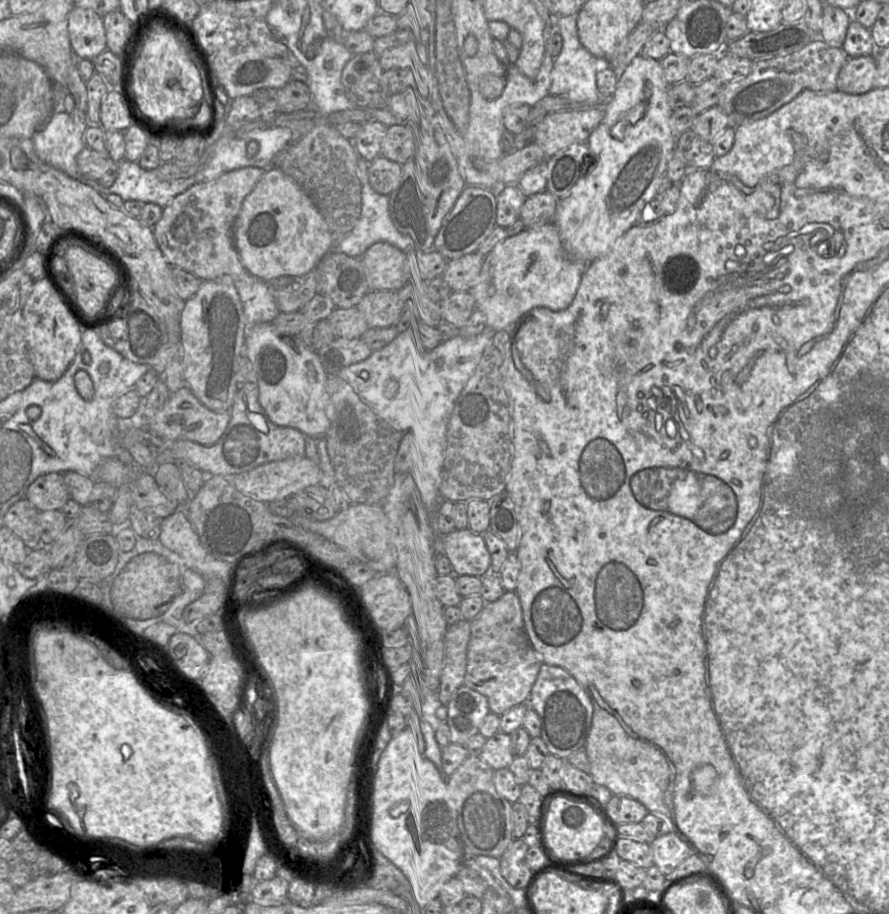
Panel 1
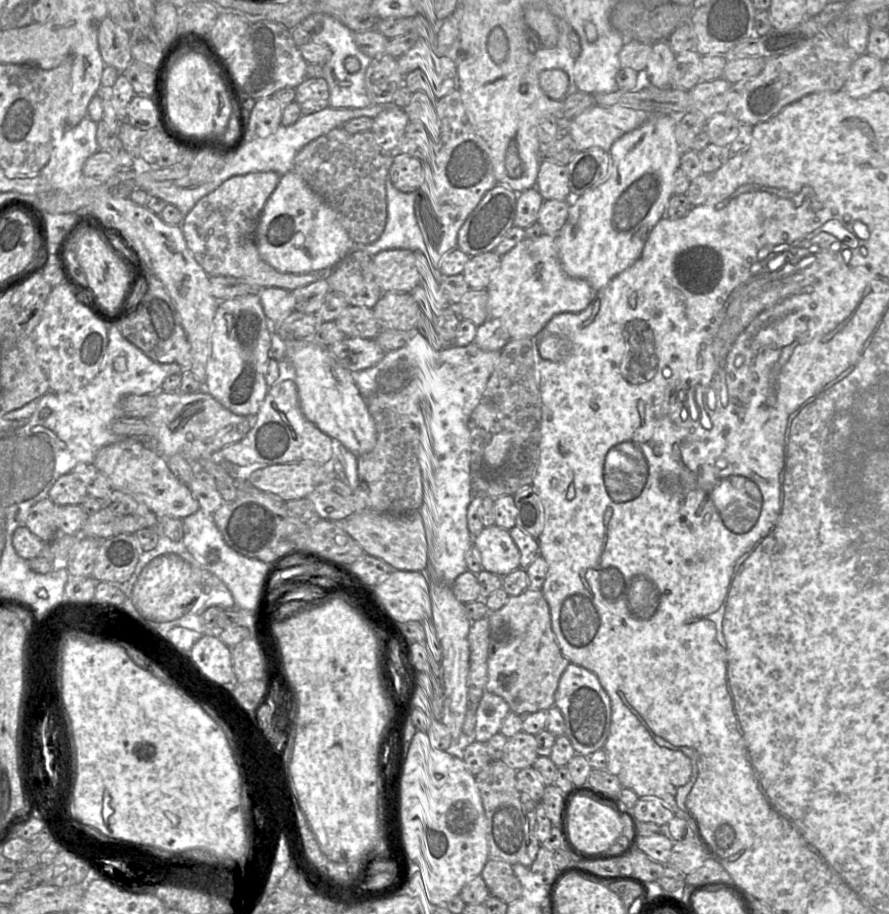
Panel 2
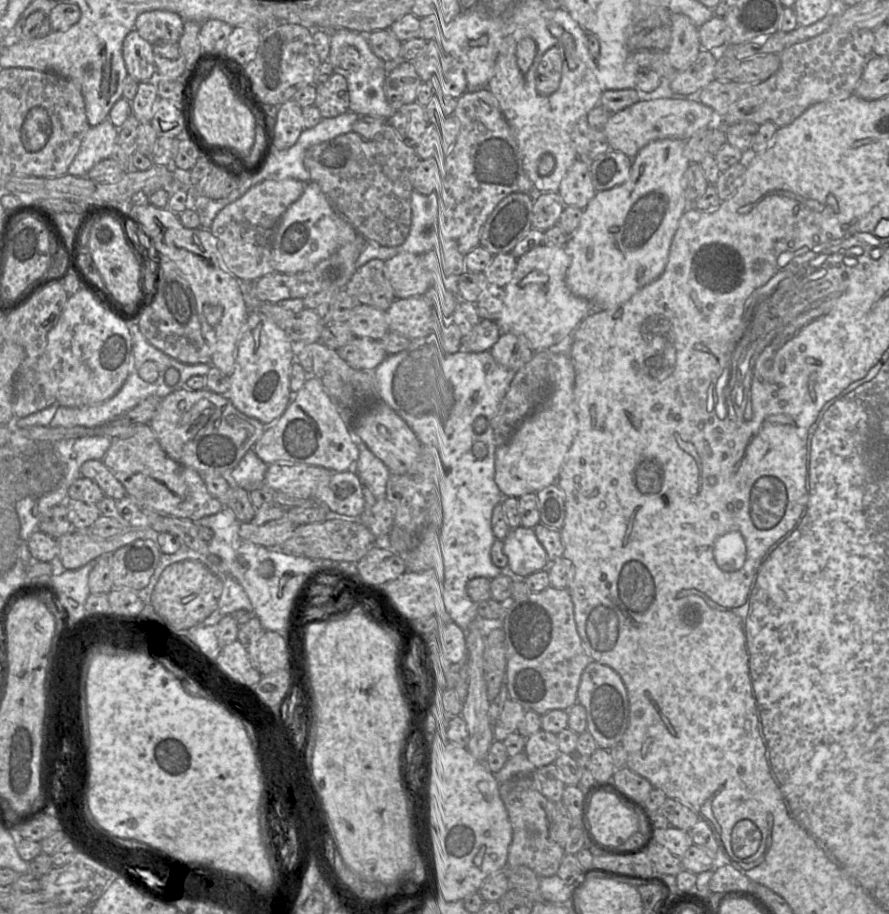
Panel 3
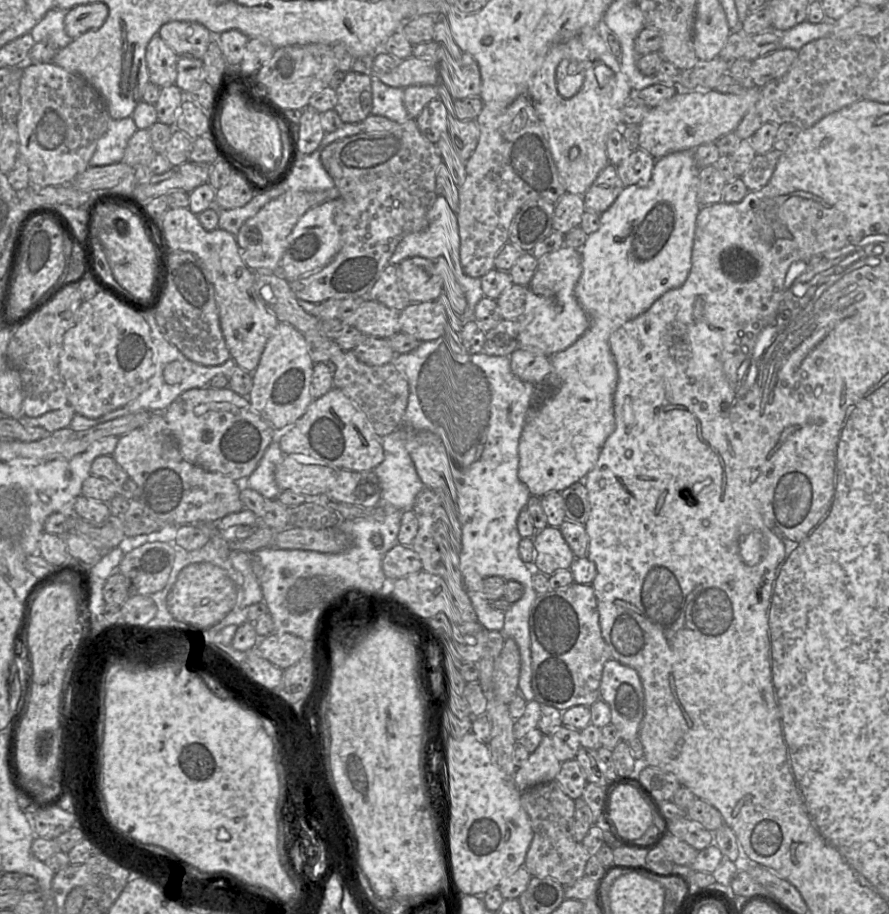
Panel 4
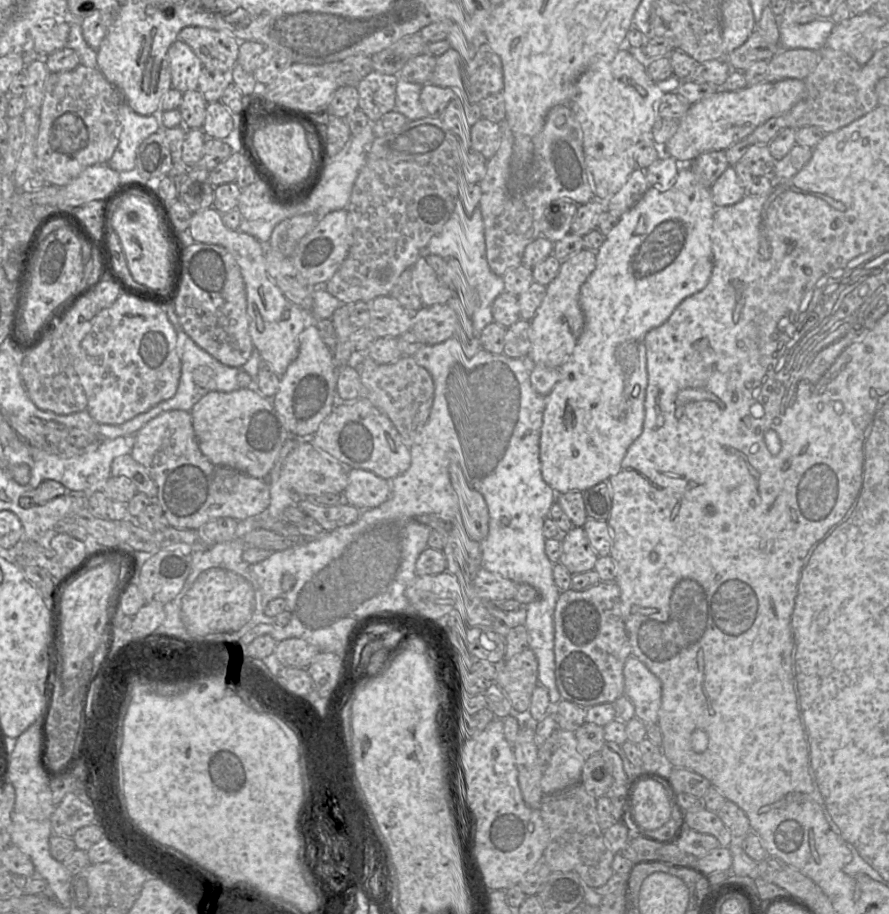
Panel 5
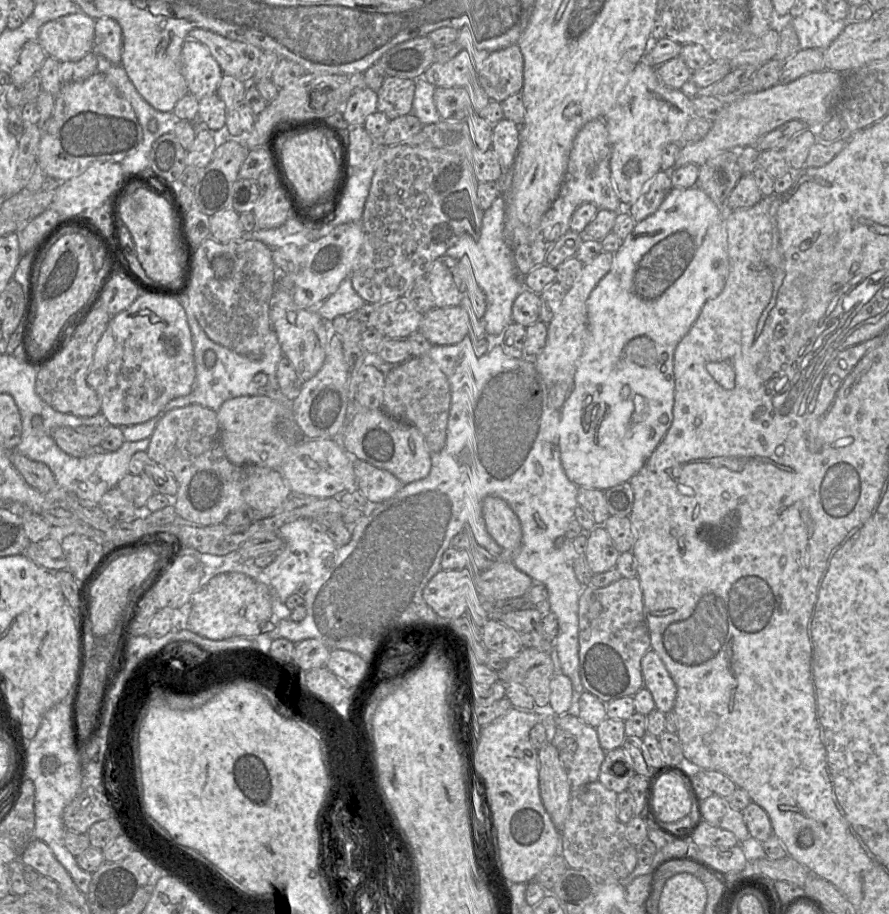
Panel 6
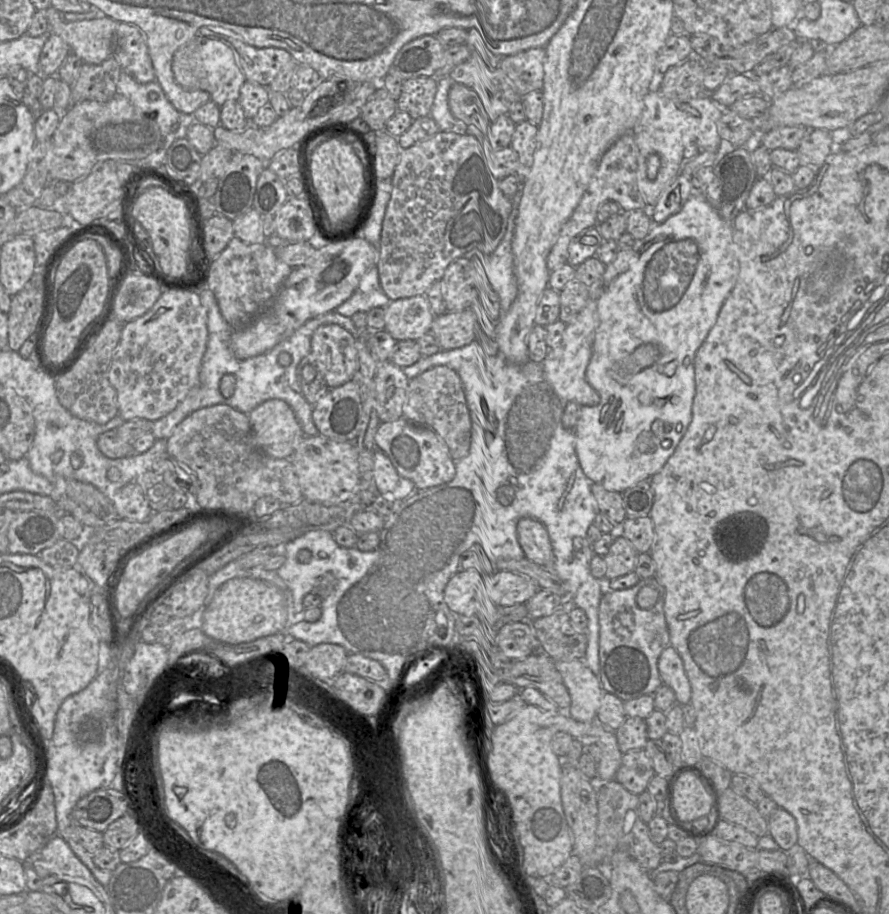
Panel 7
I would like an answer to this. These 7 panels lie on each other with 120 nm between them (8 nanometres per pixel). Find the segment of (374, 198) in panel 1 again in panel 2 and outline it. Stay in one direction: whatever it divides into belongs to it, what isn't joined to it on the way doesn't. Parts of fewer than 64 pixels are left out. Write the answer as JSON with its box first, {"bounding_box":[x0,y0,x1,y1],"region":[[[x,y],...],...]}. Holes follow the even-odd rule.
{"bounding_box":[352,188,426,256],"region":[[[388,188],[388,218],[378,240],[371,244],[354,244],[352,251],[362,251],[370,256],[389,249],[409,249],[426,254],[426,244],[415,216],[415,192],[402,192]]]}

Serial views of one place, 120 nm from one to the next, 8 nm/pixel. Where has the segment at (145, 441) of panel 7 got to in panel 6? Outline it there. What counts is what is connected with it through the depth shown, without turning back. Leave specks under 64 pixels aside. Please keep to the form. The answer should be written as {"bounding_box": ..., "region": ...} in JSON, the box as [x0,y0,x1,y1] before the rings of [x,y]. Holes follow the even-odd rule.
{"bounding_box":[51,424,126,457],"region":[[[111,424],[62,426],[54,429],[51,436],[63,452],[74,457],[114,452],[126,441],[122,428]]]}

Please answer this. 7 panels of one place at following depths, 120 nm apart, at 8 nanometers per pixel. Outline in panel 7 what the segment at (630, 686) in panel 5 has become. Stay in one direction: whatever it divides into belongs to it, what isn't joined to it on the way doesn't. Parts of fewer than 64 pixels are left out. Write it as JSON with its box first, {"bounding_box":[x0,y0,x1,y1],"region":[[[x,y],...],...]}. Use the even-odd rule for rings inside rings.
{"bounding_box":[658,647,691,704],"region":[[[668,647],[661,653],[658,669],[663,684],[674,691],[677,703],[688,704],[691,698],[691,686],[683,662],[675,649]]]}

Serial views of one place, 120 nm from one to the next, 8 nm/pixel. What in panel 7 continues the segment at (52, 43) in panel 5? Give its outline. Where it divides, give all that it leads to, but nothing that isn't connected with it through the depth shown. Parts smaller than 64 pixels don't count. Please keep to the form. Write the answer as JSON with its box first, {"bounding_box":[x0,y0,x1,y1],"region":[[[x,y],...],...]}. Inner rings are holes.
{"bounding_box":[46,7,120,64],"region":[[[52,7],[47,9],[46,18],[50,25],[49,33],[60,36],[68,45],[70,53],[77,56],[84,64],[101,63],[112,56],[115,30],[120,22],[104,15],[88,20],[65,21],[60,18],[60,13],[66,12],[59,12]]]}

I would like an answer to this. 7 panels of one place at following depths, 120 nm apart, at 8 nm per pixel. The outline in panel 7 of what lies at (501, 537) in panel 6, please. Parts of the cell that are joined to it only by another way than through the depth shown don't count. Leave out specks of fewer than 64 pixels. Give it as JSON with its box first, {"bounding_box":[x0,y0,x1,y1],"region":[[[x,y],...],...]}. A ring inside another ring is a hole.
{"bounding_box":[517,518,553,569],"region":[[[521,518],[517,523],[517,536],[525,558],[538,566],[551,569],[553,548],[546,527],[532,518]]]}

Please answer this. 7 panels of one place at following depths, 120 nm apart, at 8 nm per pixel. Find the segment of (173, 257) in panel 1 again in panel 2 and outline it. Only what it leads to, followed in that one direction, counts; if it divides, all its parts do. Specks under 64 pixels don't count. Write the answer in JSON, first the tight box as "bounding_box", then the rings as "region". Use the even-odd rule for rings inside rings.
{"bounding_box":[180,172,326,291],"region":[[[253,172],[234,176],[223,182],[217,189],[200,199],[184,216],[180,228],[188,248],[209,276],[233,277],[260,288],[282,288],[293,291],[321,279],[326,272],[305,274],[284,273],[273,268],[260,255],[255,241],[255,230],[263,208],[276,189],[280,176],[275,172]]]}

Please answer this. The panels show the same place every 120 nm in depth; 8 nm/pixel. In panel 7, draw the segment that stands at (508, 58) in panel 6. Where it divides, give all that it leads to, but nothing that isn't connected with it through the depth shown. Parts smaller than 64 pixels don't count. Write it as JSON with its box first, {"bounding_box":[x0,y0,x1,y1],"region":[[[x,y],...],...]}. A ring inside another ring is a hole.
{"bounding_box":[500,48,545,97],"region":[[[533,48],[502,57],[500,69],[523,97],[541,91],[544,79],[545,49]]]}

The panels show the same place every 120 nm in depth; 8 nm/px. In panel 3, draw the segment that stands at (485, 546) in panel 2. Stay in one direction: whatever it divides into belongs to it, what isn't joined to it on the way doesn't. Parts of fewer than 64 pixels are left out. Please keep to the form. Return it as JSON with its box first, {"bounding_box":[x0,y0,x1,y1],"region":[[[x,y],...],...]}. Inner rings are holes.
{"bounding_box":[502,528,552,577],"region":[[[532,528],[511,529],[502,543],[510,574],[526,577],[538,571],[547,571],[552,562]]]}

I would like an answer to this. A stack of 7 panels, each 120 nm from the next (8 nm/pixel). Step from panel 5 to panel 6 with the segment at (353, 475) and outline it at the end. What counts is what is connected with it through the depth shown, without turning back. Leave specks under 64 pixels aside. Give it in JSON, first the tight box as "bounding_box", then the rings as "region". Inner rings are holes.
{"bounding_box":[354,460,404,503],"region":[[[354,460],[358,490],[371,502],[380,503],[393,497],[404,485],[392,473],[363,460]]]}

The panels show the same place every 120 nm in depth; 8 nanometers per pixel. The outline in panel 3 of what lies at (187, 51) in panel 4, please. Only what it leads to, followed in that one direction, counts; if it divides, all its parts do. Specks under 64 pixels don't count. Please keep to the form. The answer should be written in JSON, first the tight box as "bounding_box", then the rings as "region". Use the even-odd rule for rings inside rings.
{"bounding_box":[134,10,184,43],"region":[[[154,10],[140,14],[134,30],[146,41],[155,43],[177,43],[183,33],[184,19],[177,13]]]}

